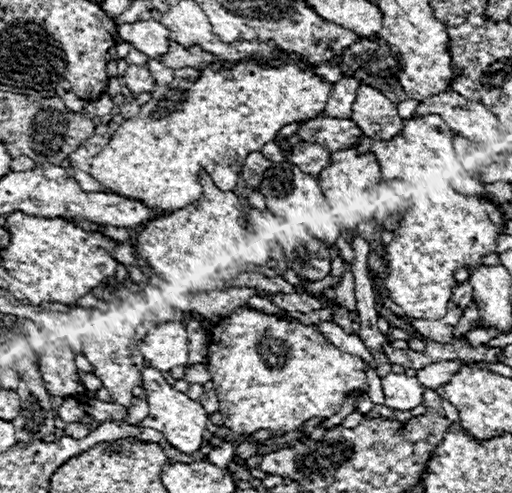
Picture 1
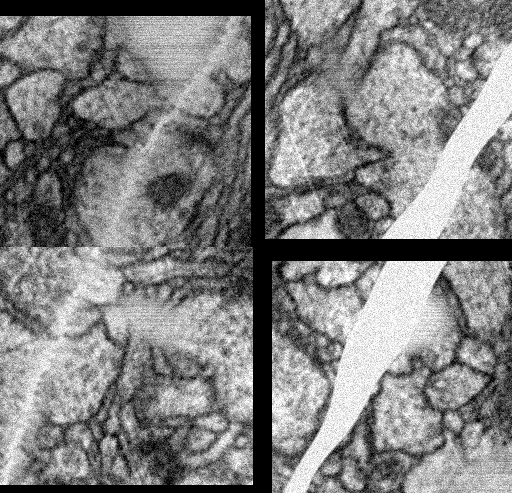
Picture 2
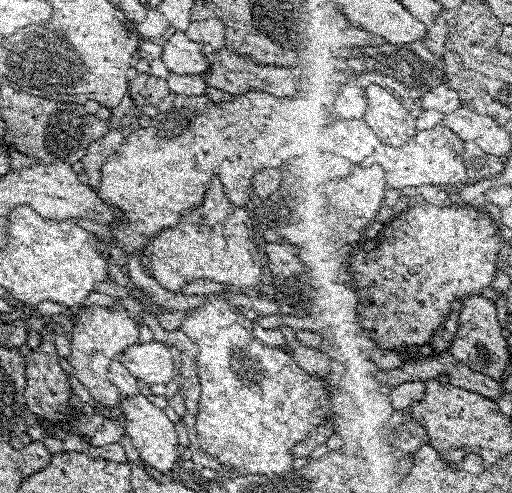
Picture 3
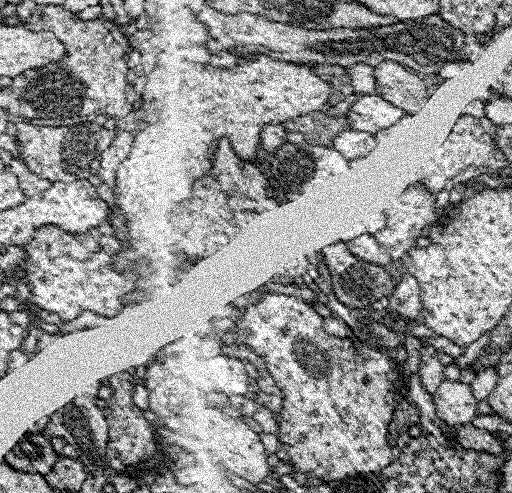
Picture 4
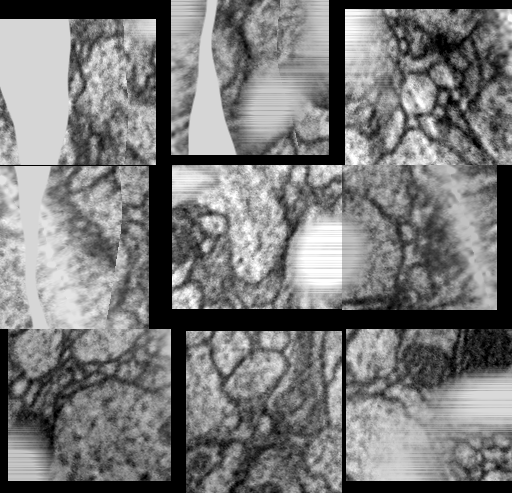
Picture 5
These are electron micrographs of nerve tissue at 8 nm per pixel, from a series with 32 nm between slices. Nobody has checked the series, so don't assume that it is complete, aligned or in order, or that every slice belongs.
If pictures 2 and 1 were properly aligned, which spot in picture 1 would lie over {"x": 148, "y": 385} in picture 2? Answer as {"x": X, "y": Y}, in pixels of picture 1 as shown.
{"x": 489, "y": 332}

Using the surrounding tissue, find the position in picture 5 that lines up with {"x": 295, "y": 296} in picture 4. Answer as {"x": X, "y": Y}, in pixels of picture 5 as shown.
{"x": 231, "y": 77}

